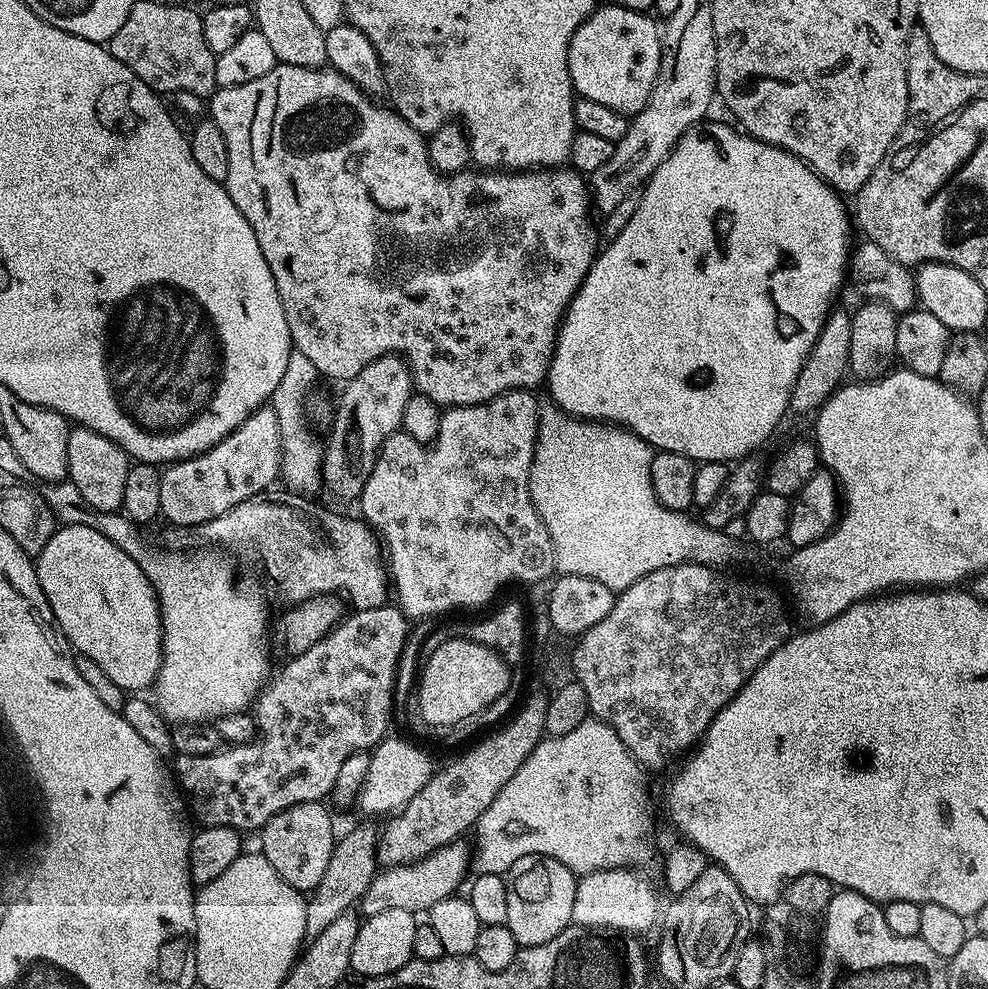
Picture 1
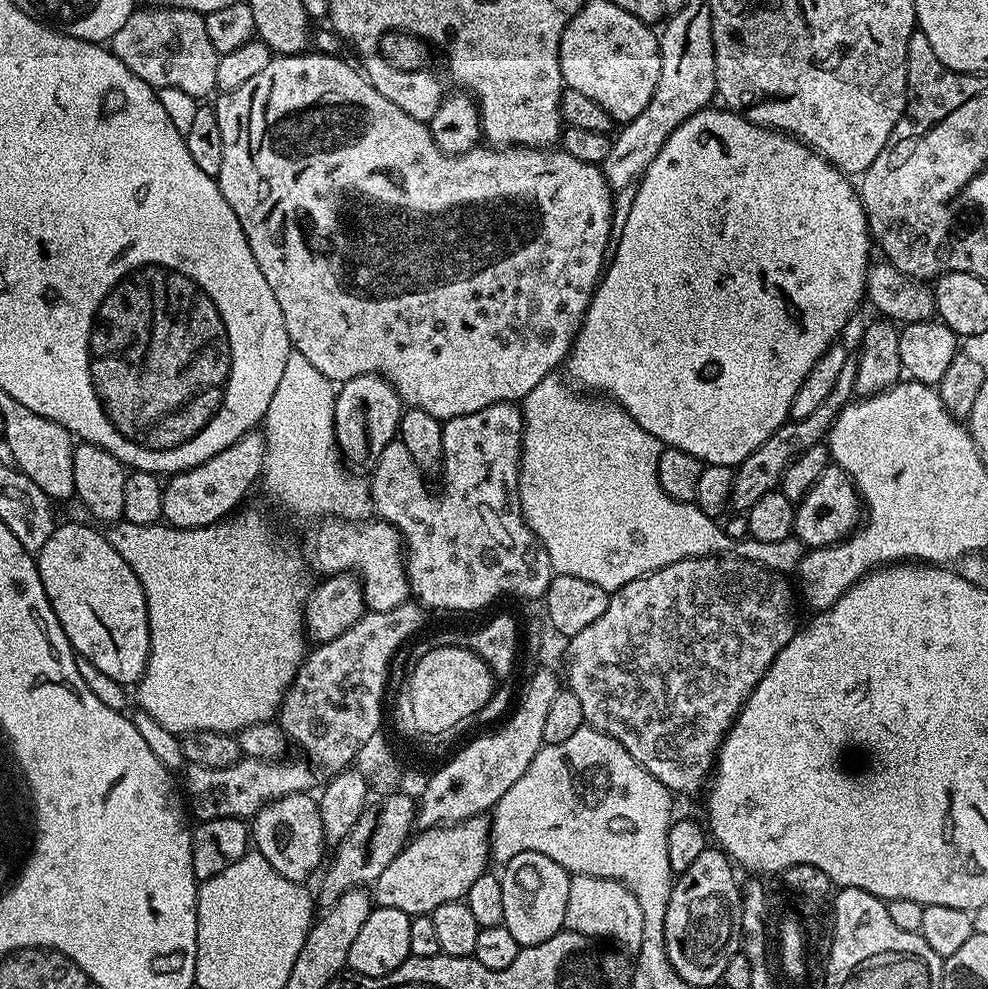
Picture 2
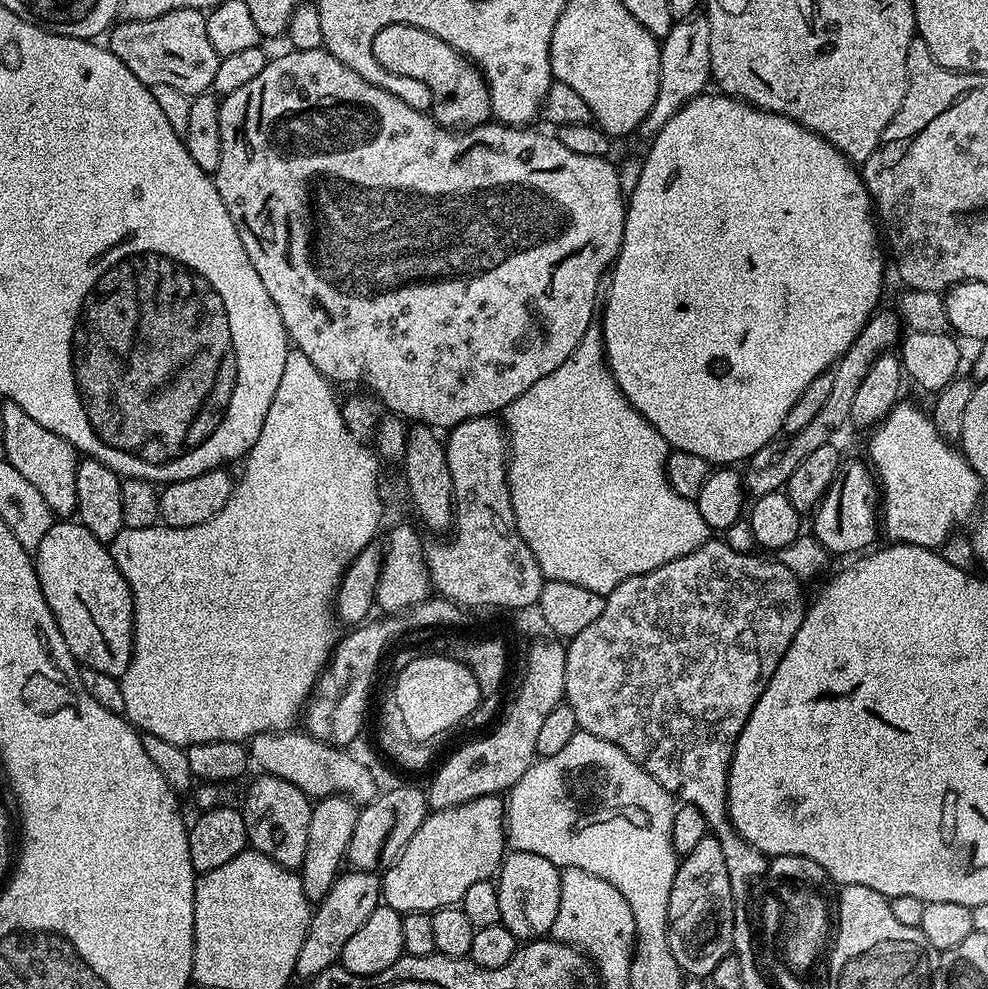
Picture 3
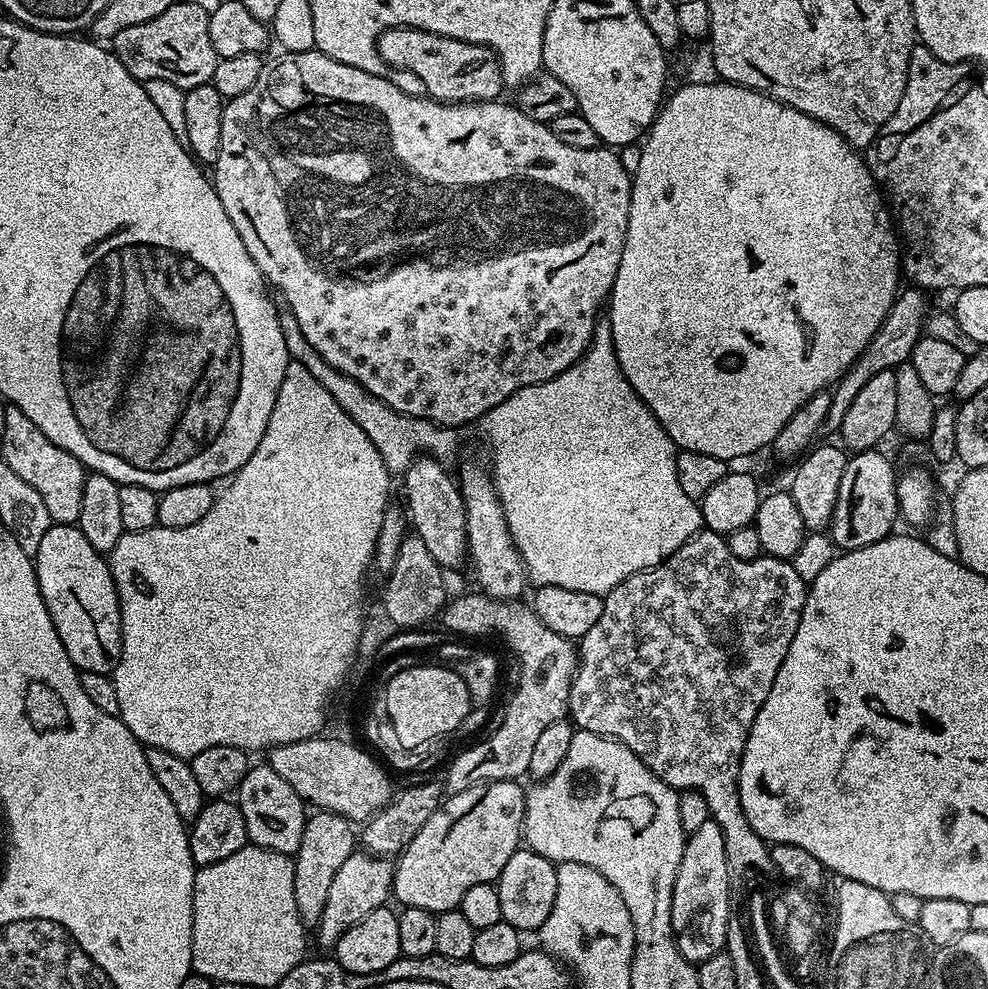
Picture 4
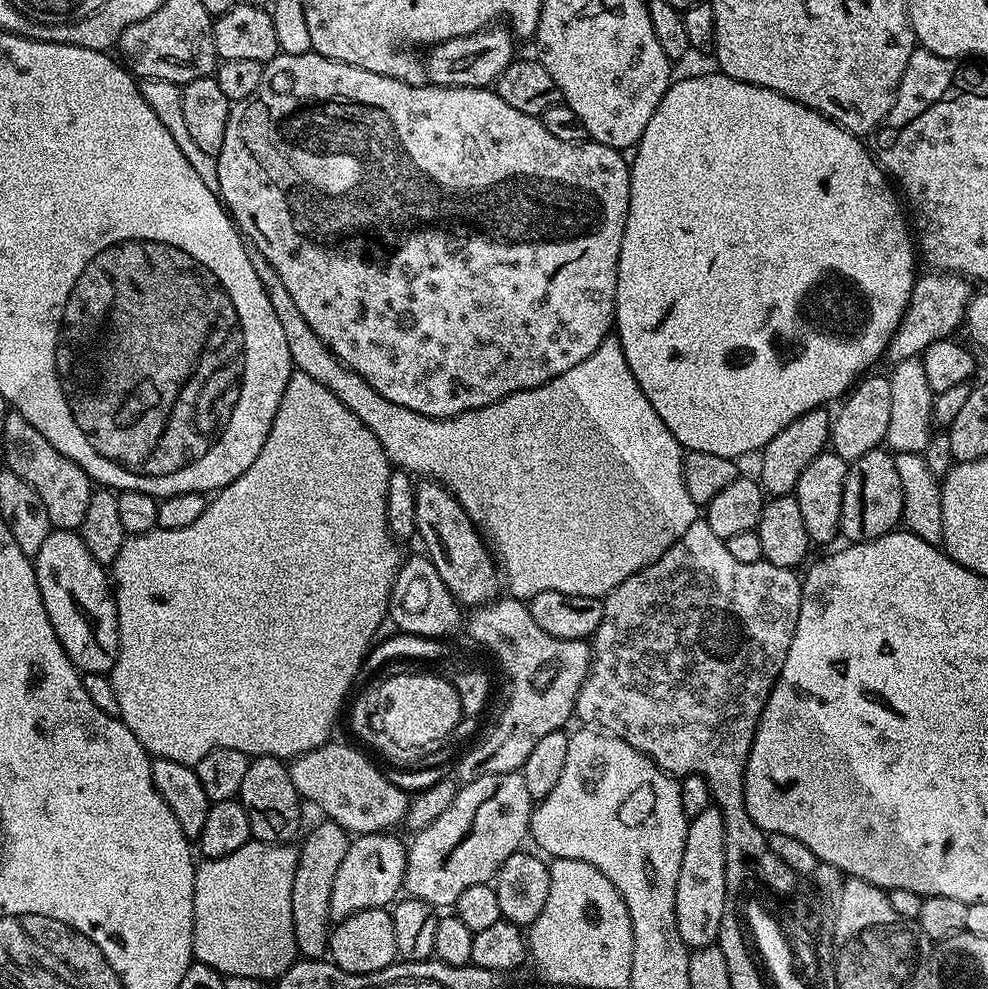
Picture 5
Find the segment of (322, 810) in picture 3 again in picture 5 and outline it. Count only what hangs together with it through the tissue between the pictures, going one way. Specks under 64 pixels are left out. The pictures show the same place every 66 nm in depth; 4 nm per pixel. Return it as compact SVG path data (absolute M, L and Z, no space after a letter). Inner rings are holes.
M327 818L321 821L309 830L304 845L299 845L298 870L294 870L294 890L290 890L296 951L306 960L322 960L329 955L328 937L334 924L330 914L330 894L334 894L334 878L350 843L350 833L345 828Z

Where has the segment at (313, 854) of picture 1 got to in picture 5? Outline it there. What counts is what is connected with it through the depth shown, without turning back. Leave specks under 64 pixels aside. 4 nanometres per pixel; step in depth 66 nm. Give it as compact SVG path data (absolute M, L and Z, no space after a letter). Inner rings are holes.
M261 754L251 761L246 770L238 797L250 818L250 830L261 844L286 844L295 841L300 828L302 797L296 793L288 773L288 764L281 757Z

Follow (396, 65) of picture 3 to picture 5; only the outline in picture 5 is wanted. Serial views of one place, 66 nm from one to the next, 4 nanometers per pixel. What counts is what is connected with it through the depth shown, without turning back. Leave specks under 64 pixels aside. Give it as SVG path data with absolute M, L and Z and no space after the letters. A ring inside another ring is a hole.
M489 26L481 32L431 45L427 49L428 56L423 57L425 77L431 83L441 84L444 88L488 88L495 85L496 79L514 59L513 33L507 27L500 27L504 26Z

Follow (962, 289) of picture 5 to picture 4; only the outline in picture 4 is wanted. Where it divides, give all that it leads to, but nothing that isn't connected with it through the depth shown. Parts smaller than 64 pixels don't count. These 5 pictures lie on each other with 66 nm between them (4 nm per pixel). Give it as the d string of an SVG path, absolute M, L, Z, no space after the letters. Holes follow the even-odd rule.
M916 286L906 288L897 295L882 326L874 334L874 338L866 346L866 350L862 350L862 354L849 366L847 372L836 381L831 389L832 401L823 426L825 433L839 433L842 418L846 418L846 410L850 410L855 396L865 388L866 382L870 382L870 378L874 378L874 374L890 372L899 368L901 364L909 363L914 346L923 333L924 318L930 311L930 305L924 301L925 293L920 288Z

